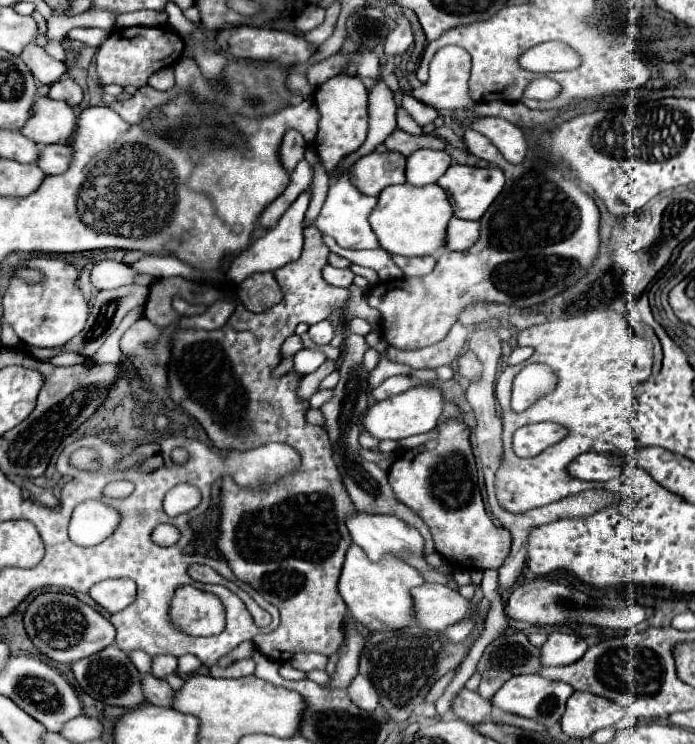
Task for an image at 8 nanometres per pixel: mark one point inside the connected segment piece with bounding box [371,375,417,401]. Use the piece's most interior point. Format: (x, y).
(393, 385)

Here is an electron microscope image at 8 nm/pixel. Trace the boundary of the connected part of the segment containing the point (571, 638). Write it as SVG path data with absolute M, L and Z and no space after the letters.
M551 633L541 647L543 667L563 667L579 661L587 651L587 643L575 633Z

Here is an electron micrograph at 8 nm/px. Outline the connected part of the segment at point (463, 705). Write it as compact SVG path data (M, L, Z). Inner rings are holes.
M461 689L461 693L453 701L453 713L465 723L477 727L491 717L491 701L481 699L477 691Z

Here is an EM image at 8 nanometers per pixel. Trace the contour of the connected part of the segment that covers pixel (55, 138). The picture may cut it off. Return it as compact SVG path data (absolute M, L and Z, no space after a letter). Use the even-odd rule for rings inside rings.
M37 97L33 103L33 115L21 133L35 141L37 145L67 141L75 131L75 113L65 101L55 101L49 97Z

